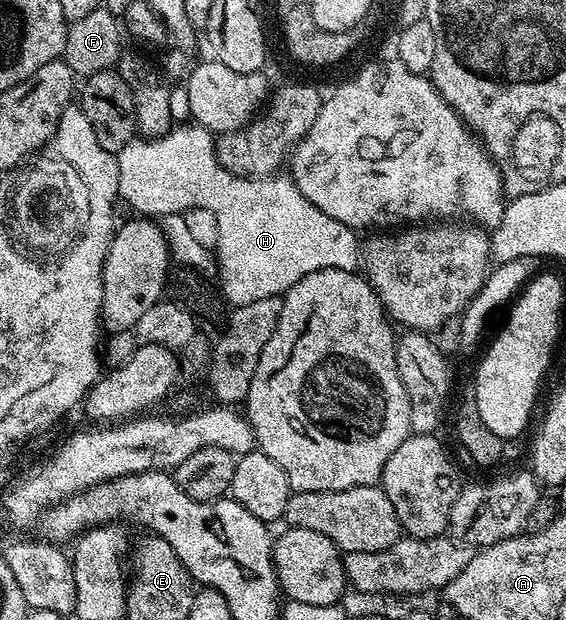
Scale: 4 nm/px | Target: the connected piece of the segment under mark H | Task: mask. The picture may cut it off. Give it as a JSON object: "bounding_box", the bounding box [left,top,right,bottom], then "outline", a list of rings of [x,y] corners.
{"bounding_box":[116,124,359,308],"outline":[[[188,124],[189,126],[174,125],[165,134],[160,137],[141,137],[138,136],[132,142],[127,144],[127,148],[123,148],[116,154],[117,167],[119,168],[119,188],[117,193],[120,201],[125,202],[141,216],[157,216],[153,214],[181,214],[184,210],[193,210],[198,206],[201,210],[213,214],[212,221],[218,228],[218,242],[215,247],[217,253],[217,274],[221,277],[221,286],[219,282],[219,293],[226,303],[230,302],[230,307],[236,308],[243,304],[251,304],[255,300],[263,300],[267,296],[281,296],[286,290],[290,290],[296,282],[303,280],[303,276],[307,276],[311,272],[319,272],[323,268],[339,268],[340,270],[357,270],[359,266],[359,238],[353,227],[347,224],[339,224],[339,220],[331,220],[331,216],[327,216],[327,212],[319,212],[319,208],[315,208],[315,204],[311,204],[311,200],[307,200],[307,196],[303,196],[303,192],[299,192],[299,188],[293,183],[292,177],[285,176],[266,176],[264,178],[238,178],[231,172],[227,172],[219,164],[217,159],[217,151],[215,149],[215,138],[208,130],[204,130],[202,126],[196,124]]]}

